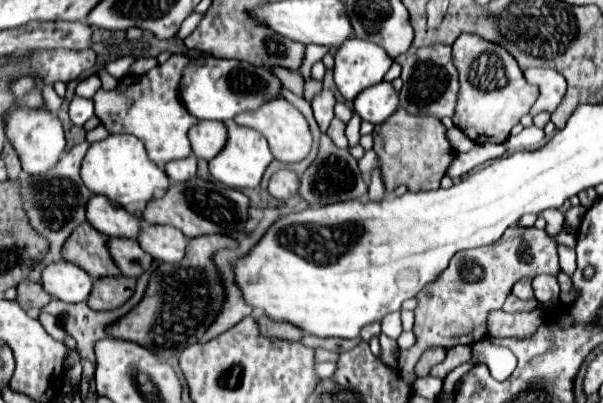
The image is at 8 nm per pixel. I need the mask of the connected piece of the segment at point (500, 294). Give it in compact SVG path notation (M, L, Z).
M509 228L501 240L485 246L459 252L453 256L449 266L437 276L433 284L427 284L419 294L419 306L415 308L415 334L417 342L409 350L401 350L399 356L399 374L413 386L415 382L415 364L419 356L433 346L453 348L457 344L473 344L487 336L485 320L491 310L499 310L505 298L511 294L515 282L523 276L535 278L539 274L559 274L557 260L557 242L547 236L545 230L537 228Z

